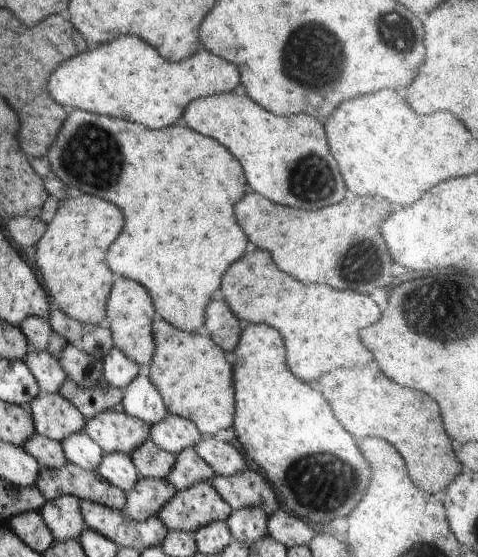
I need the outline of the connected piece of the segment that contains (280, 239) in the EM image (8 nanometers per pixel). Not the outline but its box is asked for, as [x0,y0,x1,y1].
[235,193,393,295]

